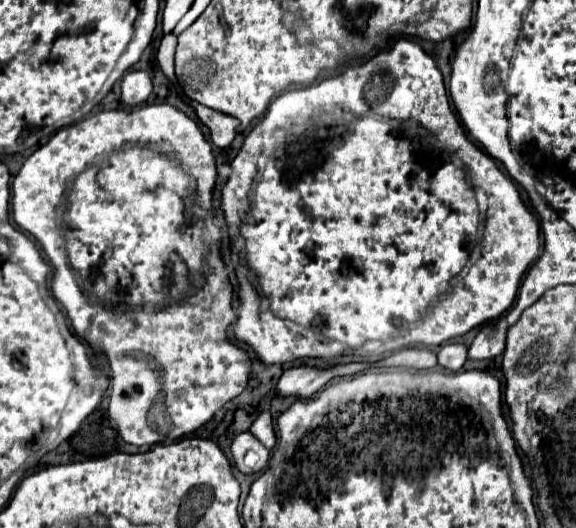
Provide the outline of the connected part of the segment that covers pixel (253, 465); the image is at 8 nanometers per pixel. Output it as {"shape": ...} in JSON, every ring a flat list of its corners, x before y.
{"shape":[[249,431,233,439,231,455,233,455,235,467,245,475,261,471,269,461,269,451]]}

